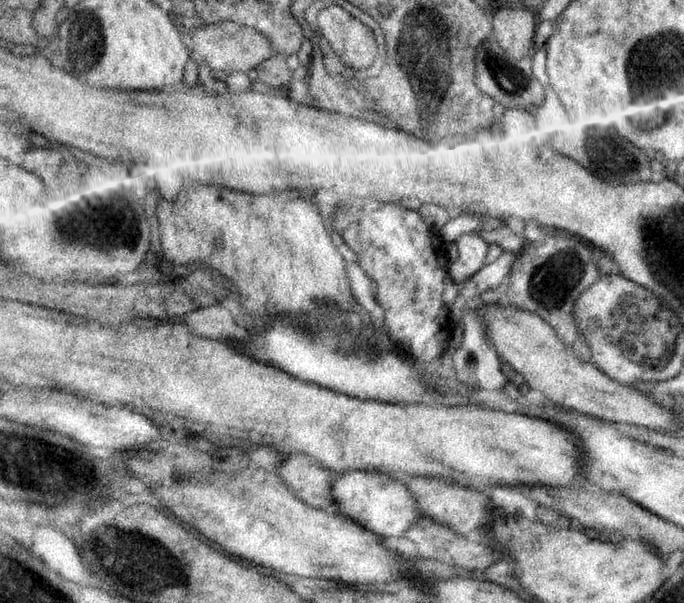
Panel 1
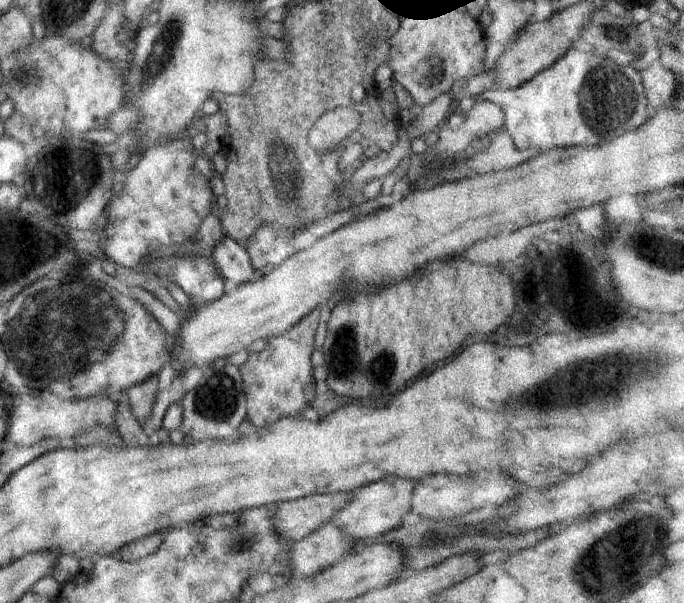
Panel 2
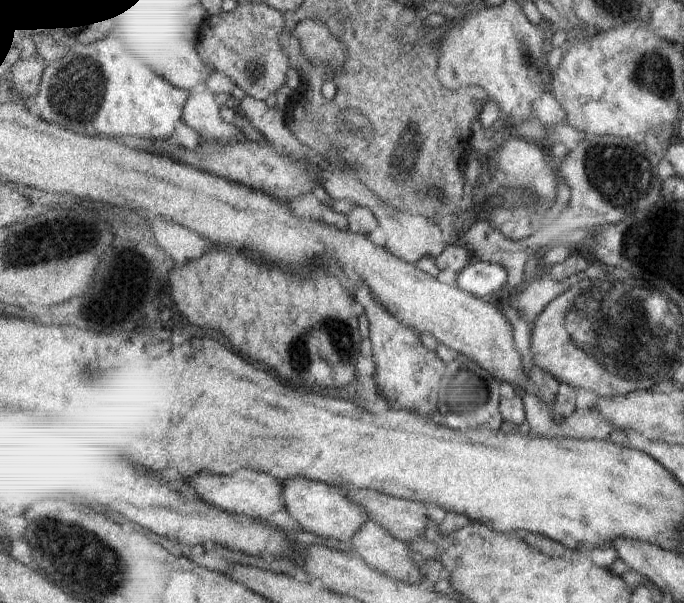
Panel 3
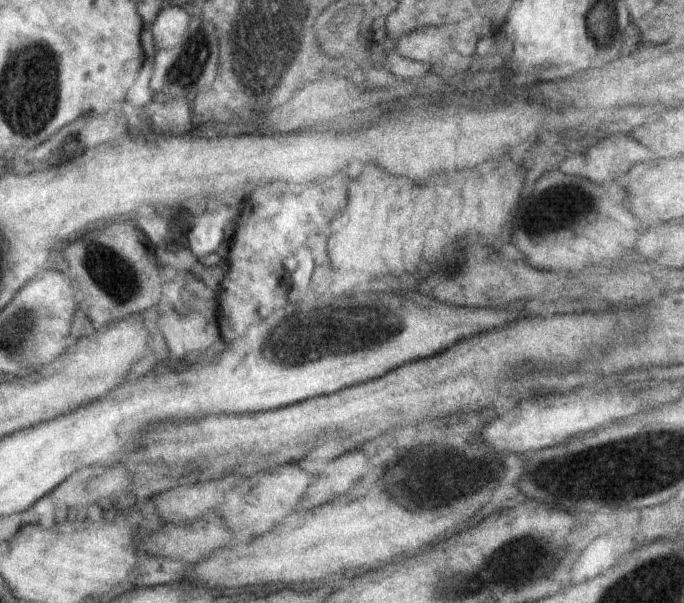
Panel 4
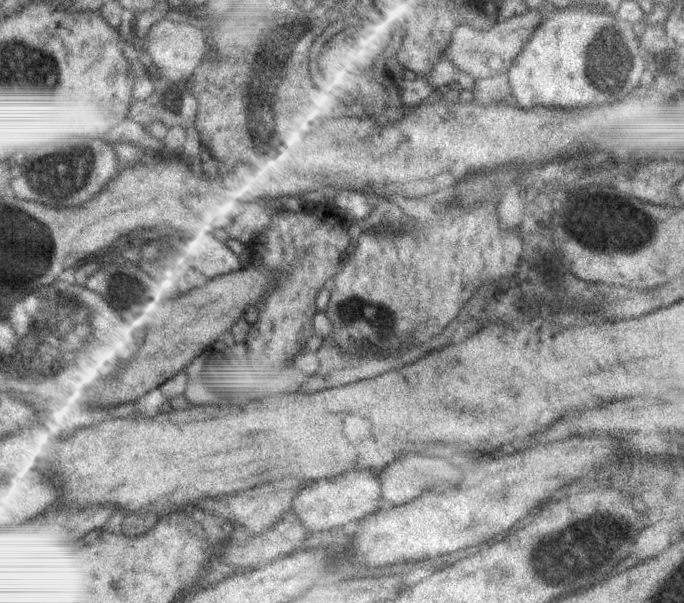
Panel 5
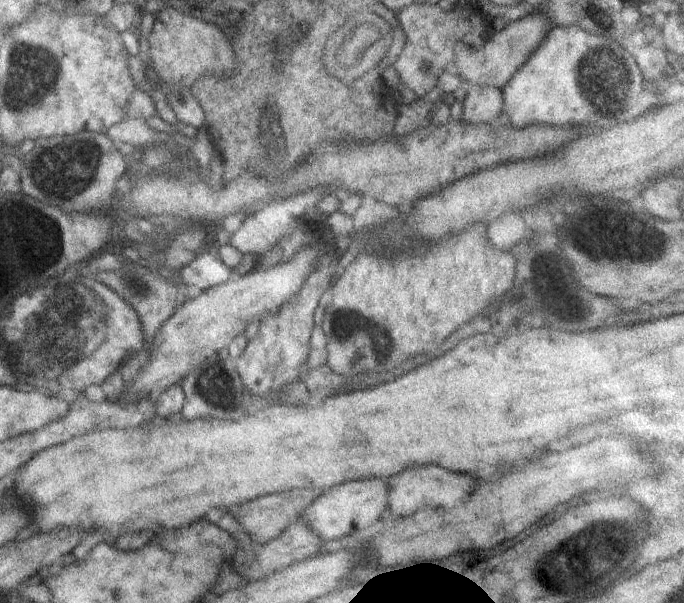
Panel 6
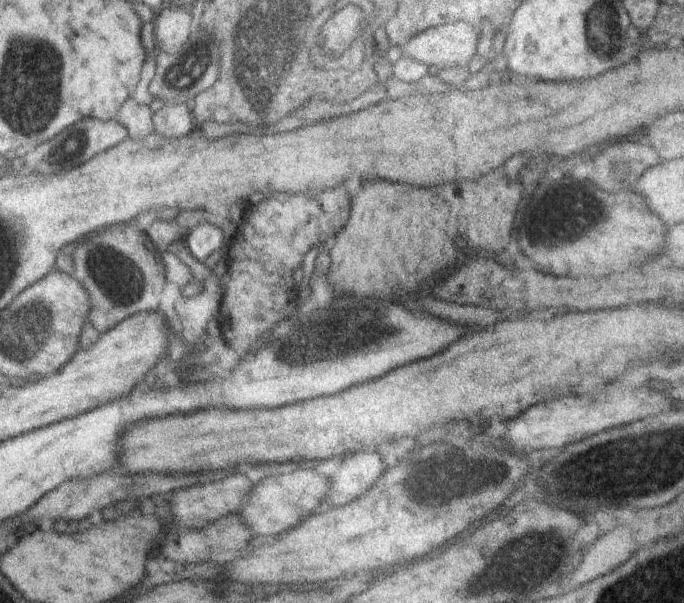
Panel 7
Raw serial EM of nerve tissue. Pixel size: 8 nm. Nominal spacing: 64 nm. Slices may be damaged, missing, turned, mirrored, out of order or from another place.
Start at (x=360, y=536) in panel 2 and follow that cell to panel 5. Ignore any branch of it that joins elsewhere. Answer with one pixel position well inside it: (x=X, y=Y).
(x=352, y=498)

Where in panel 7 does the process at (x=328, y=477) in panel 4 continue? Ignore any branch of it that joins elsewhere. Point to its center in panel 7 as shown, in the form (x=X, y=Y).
(x=358, y=474)

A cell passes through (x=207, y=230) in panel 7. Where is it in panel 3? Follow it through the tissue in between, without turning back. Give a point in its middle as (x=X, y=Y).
(x=479, y=279)

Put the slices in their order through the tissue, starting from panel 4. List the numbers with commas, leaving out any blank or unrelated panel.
4, 7, 1, 5, 6, 3, 2

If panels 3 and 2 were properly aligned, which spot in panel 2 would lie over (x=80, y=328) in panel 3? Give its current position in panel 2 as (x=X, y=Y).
(x=603, y=328)

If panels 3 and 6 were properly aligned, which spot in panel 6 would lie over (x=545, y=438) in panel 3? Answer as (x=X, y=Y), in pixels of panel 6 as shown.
(x=138, y=438)

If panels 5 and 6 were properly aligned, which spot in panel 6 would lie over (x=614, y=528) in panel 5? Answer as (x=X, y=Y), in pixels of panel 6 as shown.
(x=608, y=535)

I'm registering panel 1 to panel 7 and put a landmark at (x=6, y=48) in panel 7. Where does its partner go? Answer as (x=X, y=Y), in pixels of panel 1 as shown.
(x=683, y=47)

